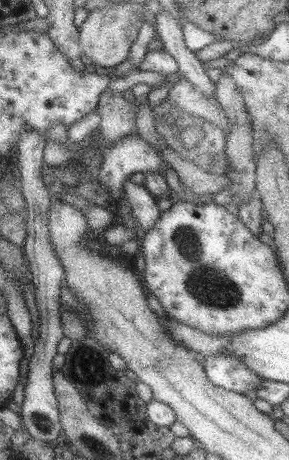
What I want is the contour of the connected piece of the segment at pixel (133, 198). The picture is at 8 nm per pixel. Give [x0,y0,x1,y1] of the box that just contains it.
[122,179,161,232]

